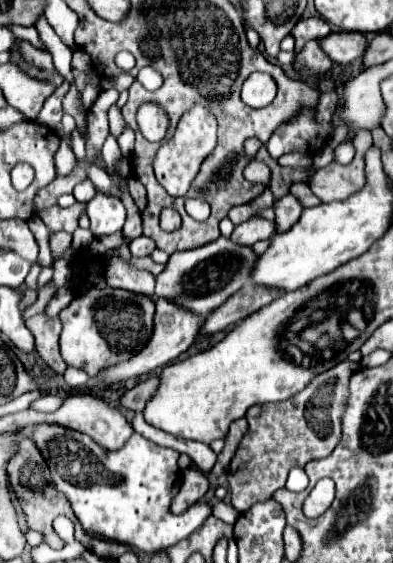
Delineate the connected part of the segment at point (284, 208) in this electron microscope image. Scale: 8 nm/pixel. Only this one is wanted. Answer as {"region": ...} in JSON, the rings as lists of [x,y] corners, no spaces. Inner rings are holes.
{"region":[[[288,193],[284,199],[278,199],[274,203],[274,213],[276,213],[276,223],[278,223],[278,233],[288,231],[288,227],[292,227],[292,223],[296,223],[296,219],[300,217],[302,205],[298,203],[294,195]]]}

